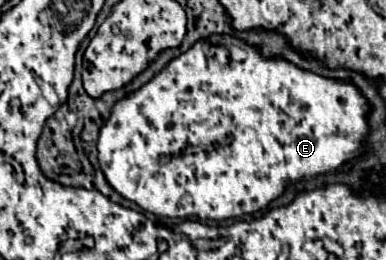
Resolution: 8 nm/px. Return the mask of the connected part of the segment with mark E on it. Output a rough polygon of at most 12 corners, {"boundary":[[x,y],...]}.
{"boundary":[[197,41],[115,103],[109,185],[231,219],[349,167],[349,83]]}

